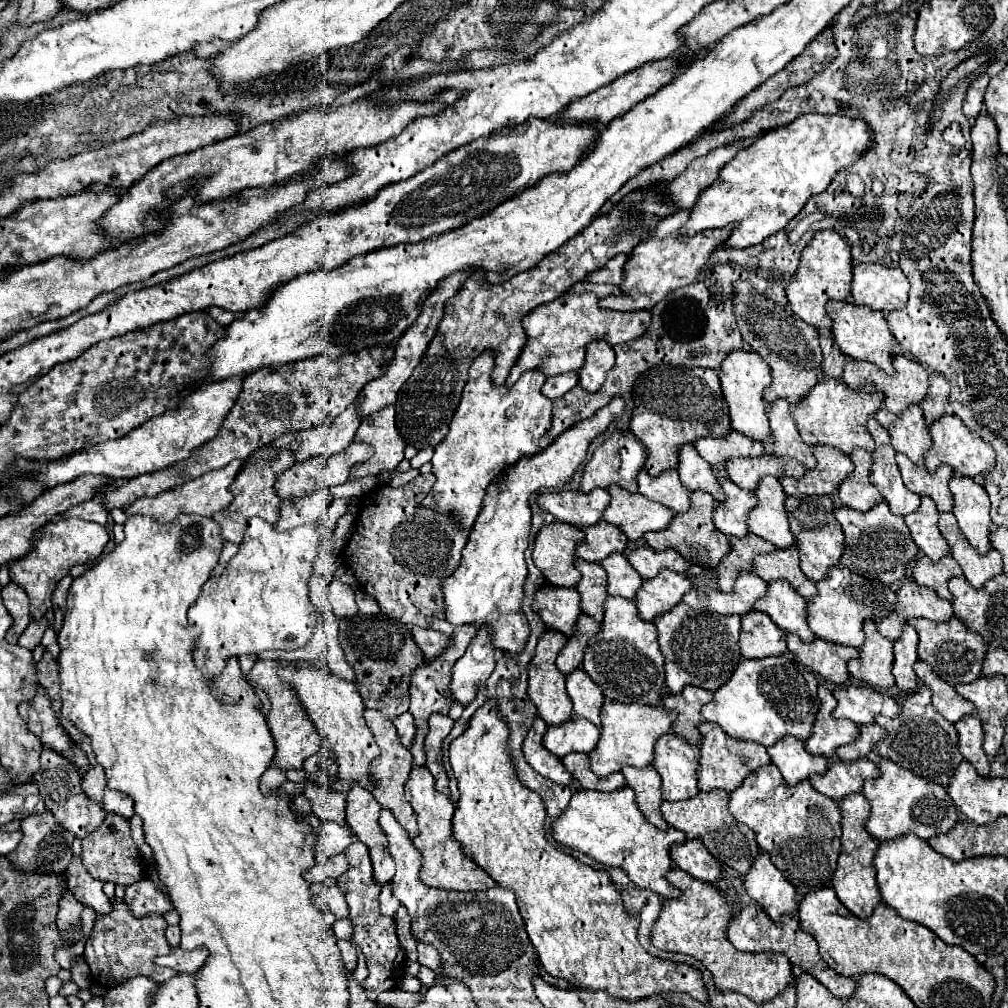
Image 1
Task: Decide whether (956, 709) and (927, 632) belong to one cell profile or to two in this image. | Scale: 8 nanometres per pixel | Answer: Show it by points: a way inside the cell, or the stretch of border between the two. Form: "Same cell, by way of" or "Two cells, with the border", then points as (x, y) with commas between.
Two cells, with the border (919, 658), (928, 663), (934, 670), (934, 673), (942, 677), (946, 683), (954, 686)

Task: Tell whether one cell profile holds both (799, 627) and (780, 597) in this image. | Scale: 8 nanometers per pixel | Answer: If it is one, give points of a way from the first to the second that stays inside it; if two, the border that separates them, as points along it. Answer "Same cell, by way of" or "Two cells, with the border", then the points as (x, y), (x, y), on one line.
Same cell, by way of (789, 612)

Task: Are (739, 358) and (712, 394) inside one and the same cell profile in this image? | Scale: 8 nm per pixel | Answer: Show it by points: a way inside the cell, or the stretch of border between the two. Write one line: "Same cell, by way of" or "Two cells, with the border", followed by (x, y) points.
Two cells, with the border (717, 370), (718, 377), (720, 380), (720, 387), (722, 388), (722, 395), (723, 398), (726, 400), (728, 406), (731, 430)

